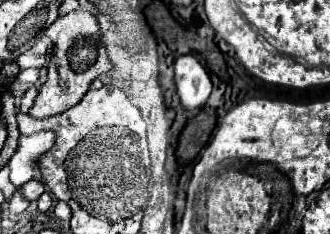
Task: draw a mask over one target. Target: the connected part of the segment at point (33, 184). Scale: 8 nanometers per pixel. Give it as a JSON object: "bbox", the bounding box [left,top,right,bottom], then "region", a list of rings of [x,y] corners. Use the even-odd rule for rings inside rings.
{"bbox":[21,179,45,201],"region":[[[31,179],[29,183],[25,183],[25,185],[21,187],[21,191],[23,191],[23,195],[25,195],[29,201],[35,201],[35,199],[39,199],[39,197],[41,197],[41,193],[45,191],[45,187],[43,187],[43,183],[41,183],[41,181]]]}

